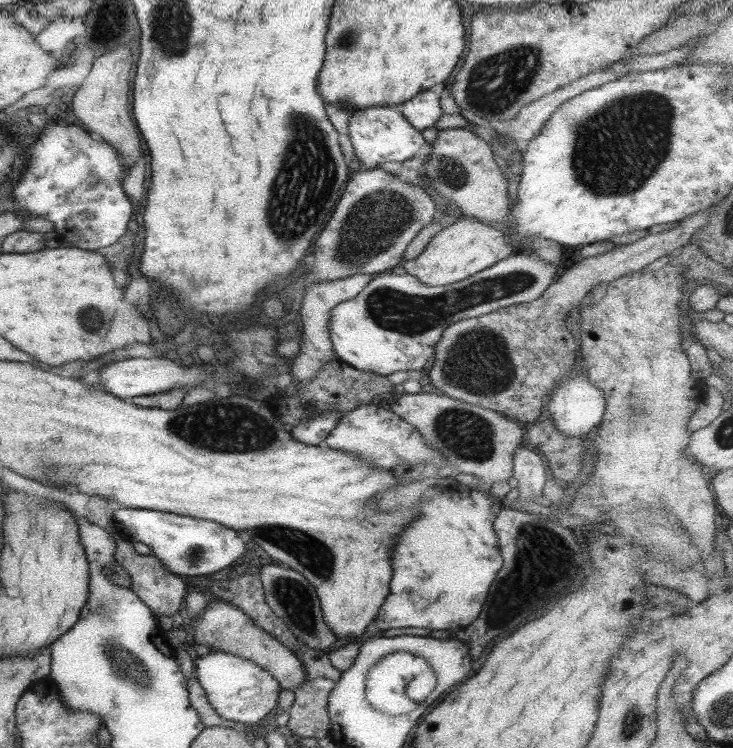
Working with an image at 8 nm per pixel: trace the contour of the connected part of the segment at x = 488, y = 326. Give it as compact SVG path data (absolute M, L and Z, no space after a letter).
M709 209L697 212L671 229L648 233L630 244L614 245L603 254L581 259L531 303L513 304L450 324L436 342L433 364L427 372L429 383L449 398L477 404L520 424L535 420L541 414L543 398L579 365L578 346L563 324L567 312L584 302L599 282L607 284L677 251L697 228L708 222L709 216Z

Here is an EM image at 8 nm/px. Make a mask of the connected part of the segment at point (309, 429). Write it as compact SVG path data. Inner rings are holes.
M323 411L316 417L301 419L291 430L291 437L309 446L322 445L324 438L335 428L335 420L339 420L339 411Z

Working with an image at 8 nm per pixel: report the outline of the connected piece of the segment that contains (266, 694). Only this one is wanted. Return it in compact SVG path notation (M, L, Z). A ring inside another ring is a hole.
M209 650L203 656L194 656L195 677L204 691L207 702L219 717L249 726L259 722L278 705L278 682L253 661L221 651Z

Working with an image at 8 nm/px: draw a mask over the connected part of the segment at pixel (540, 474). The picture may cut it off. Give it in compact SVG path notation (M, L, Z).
M524 445L513 450L511 462L512 476L517 480L518 498L531 502L541 496L541 488L549 476L543 457Z

